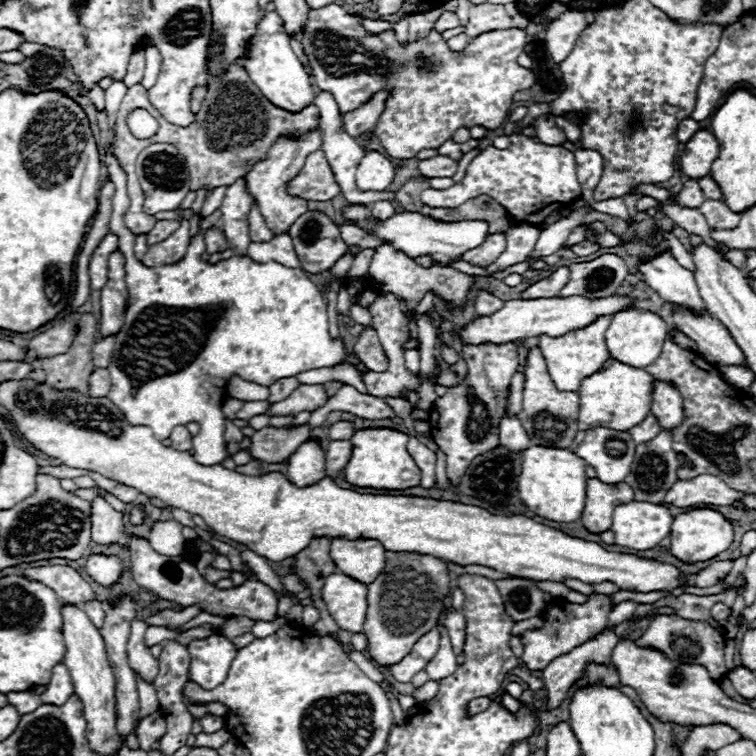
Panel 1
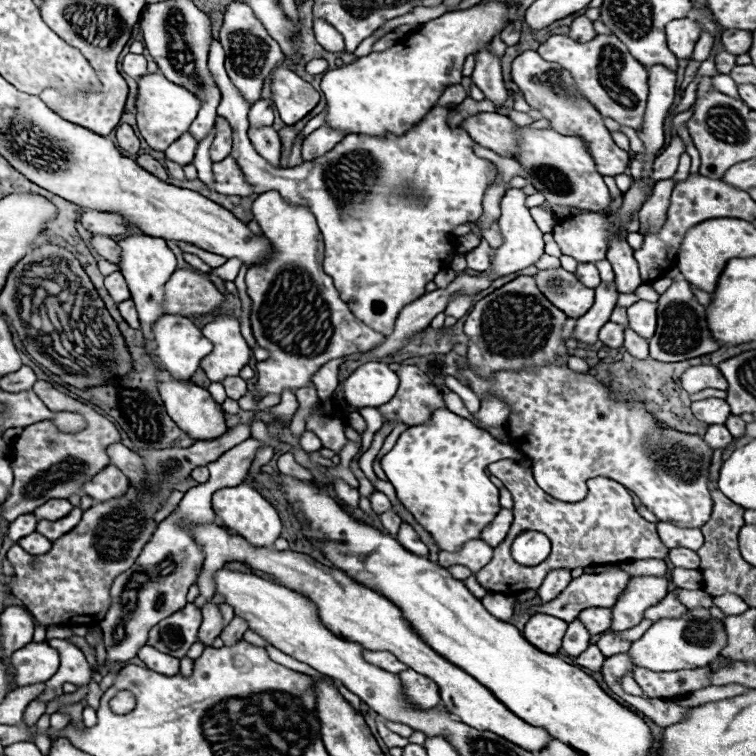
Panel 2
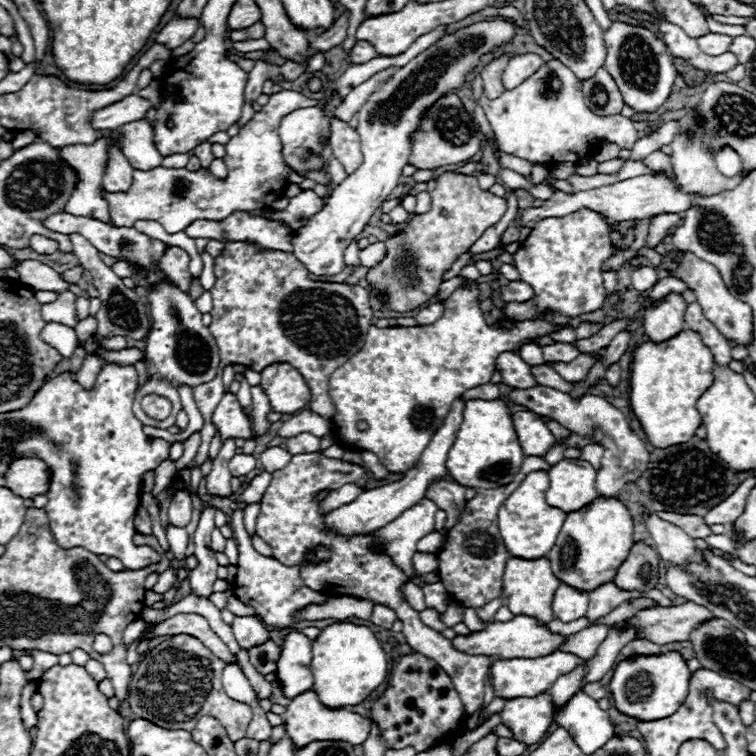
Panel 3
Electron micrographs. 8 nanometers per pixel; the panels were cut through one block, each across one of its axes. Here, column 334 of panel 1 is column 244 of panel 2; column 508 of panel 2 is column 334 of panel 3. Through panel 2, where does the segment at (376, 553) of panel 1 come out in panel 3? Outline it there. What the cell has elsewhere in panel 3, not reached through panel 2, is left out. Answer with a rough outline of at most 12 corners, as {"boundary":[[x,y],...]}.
{"boundary":[[310,690],[282,714],[296,748],[342,740],[362,744],[370,720],[330,710]]}

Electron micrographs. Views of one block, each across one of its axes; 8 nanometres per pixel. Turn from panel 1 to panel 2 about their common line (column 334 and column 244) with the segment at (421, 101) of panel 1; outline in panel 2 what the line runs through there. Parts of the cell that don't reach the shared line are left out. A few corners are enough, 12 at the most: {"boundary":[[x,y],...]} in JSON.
{"boundary":[[246,4],[220,28],[226,72],[248,102],[284,60]]}

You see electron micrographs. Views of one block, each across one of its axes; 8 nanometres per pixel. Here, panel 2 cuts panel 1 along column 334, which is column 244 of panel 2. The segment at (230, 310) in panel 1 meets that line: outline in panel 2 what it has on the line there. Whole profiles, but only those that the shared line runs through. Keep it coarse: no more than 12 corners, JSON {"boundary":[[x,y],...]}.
{"boundary":[[230,314],[202,332],[214,350],[200,362],[212,382],[238,376],[250,346]]}

